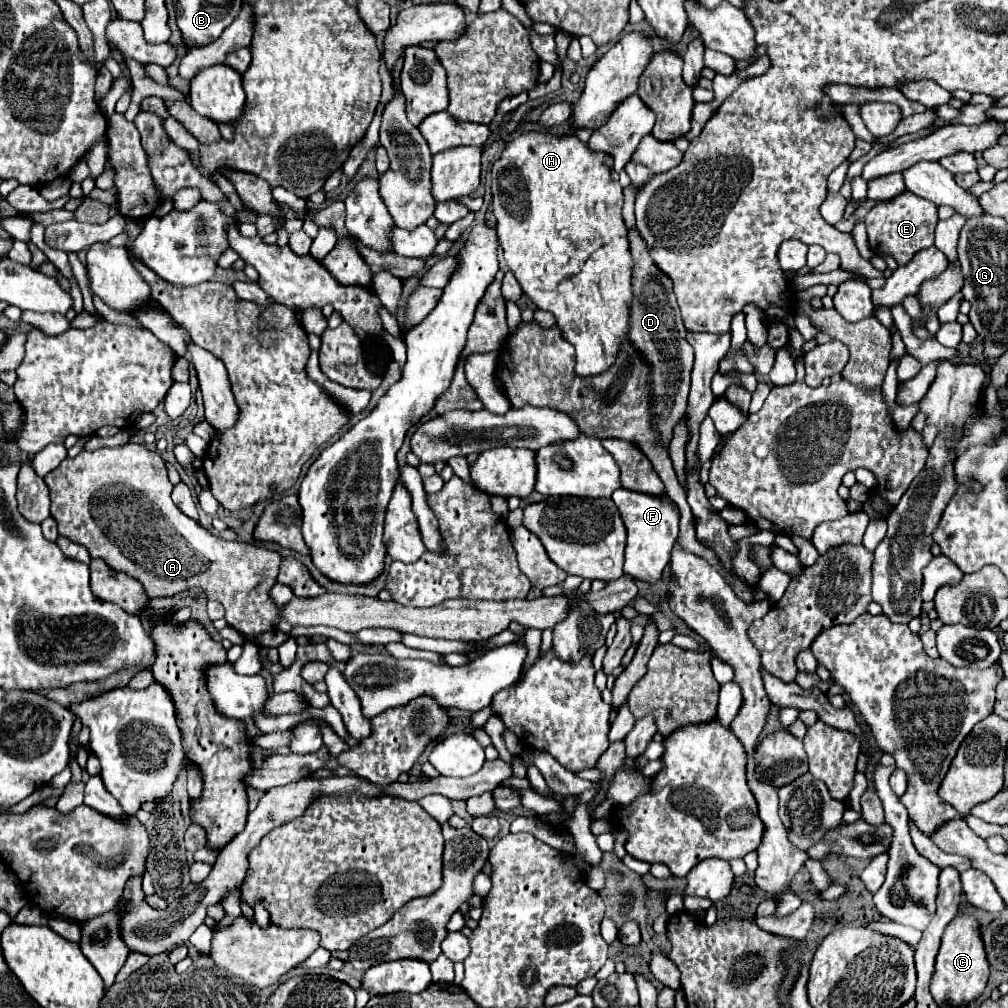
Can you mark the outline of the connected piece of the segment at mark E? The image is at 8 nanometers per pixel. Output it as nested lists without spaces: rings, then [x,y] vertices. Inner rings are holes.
[[[904,191],[890,201],[878,201],[868,211],[864,223],[868,229],[868,243],[872,253],[890,255],[896,259],[898,265],[906,265],[916,251],[934,245],[934,227],[938,223],[938,213],[932,201]]]

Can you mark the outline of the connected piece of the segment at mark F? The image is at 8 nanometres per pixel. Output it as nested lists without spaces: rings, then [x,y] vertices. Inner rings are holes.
[[[616,489],[612,493],[612,501],[616,503],[622,521],[628,531],[628,545],[626,545],[626,563],[624,573],[632,575],[634,579],[654,583],[660,579],[664,567],[670,561],[672,547],[678,537],[678,523],[680,523],[680,511],[676,503],[668,495],[648,495],[638,493],[630,489]]]

